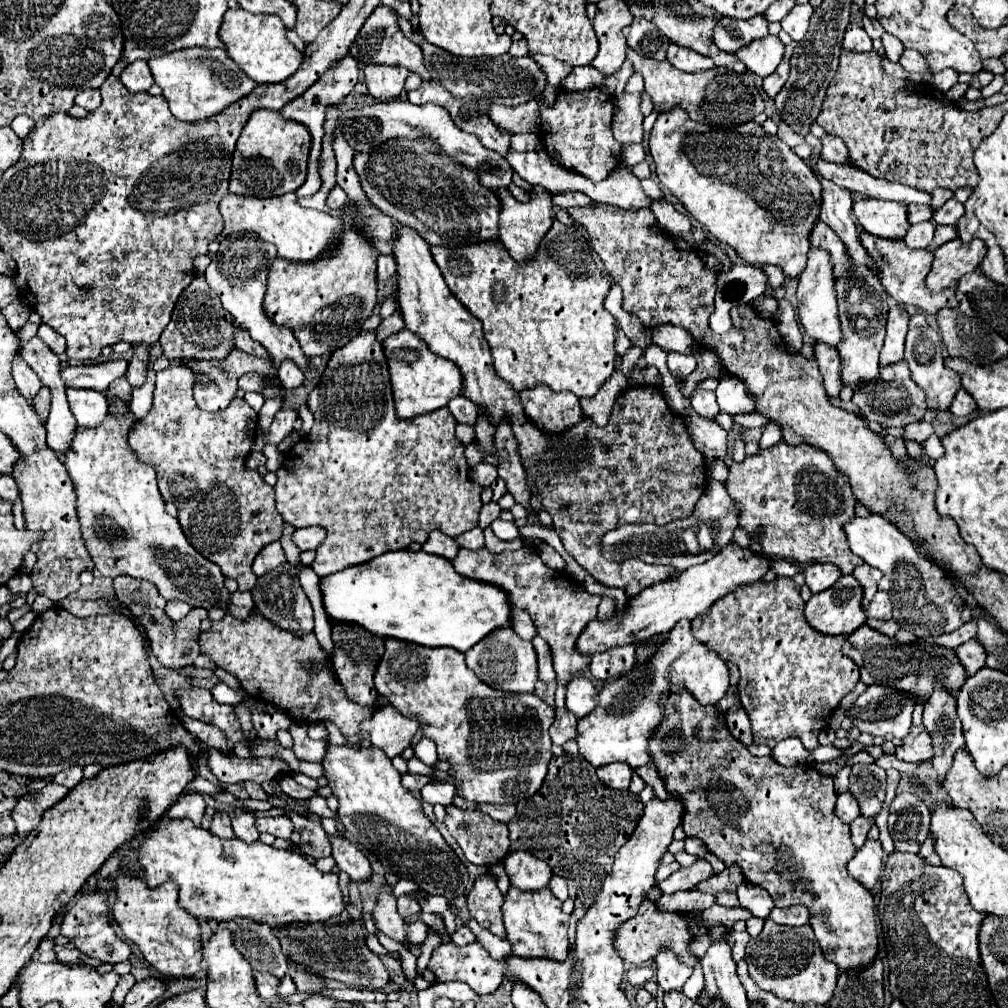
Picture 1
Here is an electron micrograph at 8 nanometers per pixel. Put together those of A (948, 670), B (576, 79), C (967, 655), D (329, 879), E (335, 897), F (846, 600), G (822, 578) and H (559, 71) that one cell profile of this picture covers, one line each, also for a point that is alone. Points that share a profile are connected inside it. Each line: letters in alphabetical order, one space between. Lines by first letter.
A
B
C
D E
F
G
H

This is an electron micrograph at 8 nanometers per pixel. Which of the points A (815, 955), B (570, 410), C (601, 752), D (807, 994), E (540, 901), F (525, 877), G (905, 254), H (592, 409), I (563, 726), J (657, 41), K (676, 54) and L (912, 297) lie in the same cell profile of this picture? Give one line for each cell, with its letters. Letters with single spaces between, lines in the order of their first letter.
A D
B
C
E
F
G L
H
I
J
K

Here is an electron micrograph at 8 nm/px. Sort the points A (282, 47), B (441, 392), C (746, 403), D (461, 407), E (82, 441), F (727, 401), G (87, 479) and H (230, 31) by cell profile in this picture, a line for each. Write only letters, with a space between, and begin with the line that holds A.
A H
B
C F
D
E G

